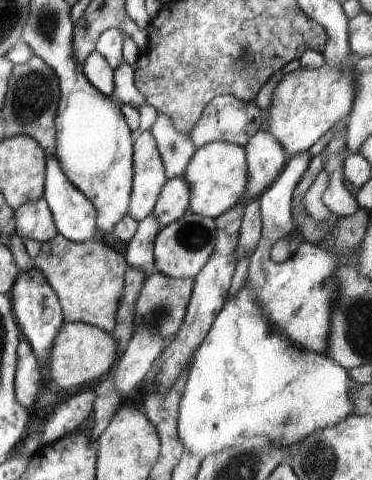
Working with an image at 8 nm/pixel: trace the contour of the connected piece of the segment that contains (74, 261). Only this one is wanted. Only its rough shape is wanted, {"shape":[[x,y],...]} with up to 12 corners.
{"shape":[[60,233],[36,259],[67,322],[113,334],[127,256]]}

